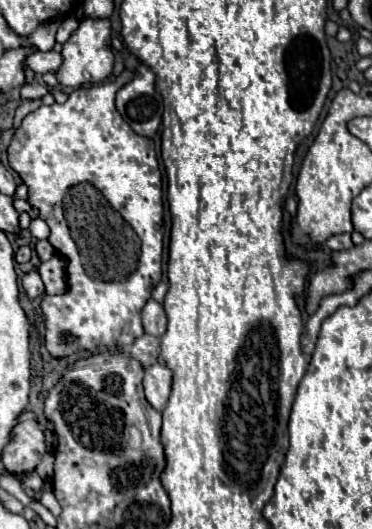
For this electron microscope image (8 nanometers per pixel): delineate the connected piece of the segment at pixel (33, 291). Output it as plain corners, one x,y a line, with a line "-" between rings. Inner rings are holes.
36,270
24,274
22,286
24,286
28,298
38,298
38,296
44,294
44,284
42,284
42,278
40,278
40,274

